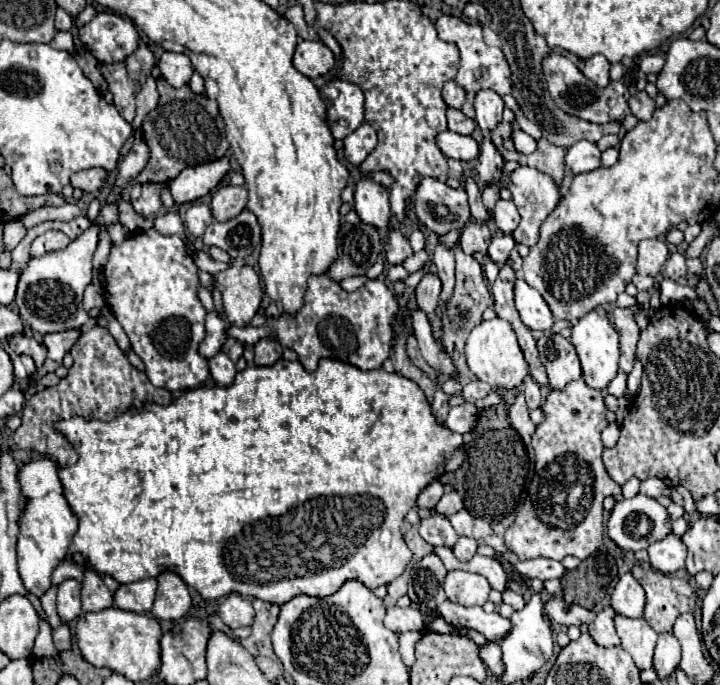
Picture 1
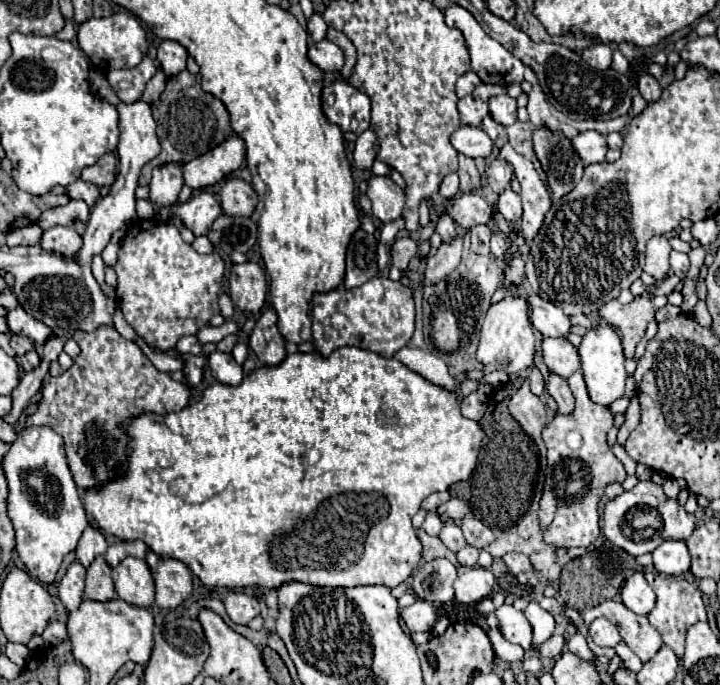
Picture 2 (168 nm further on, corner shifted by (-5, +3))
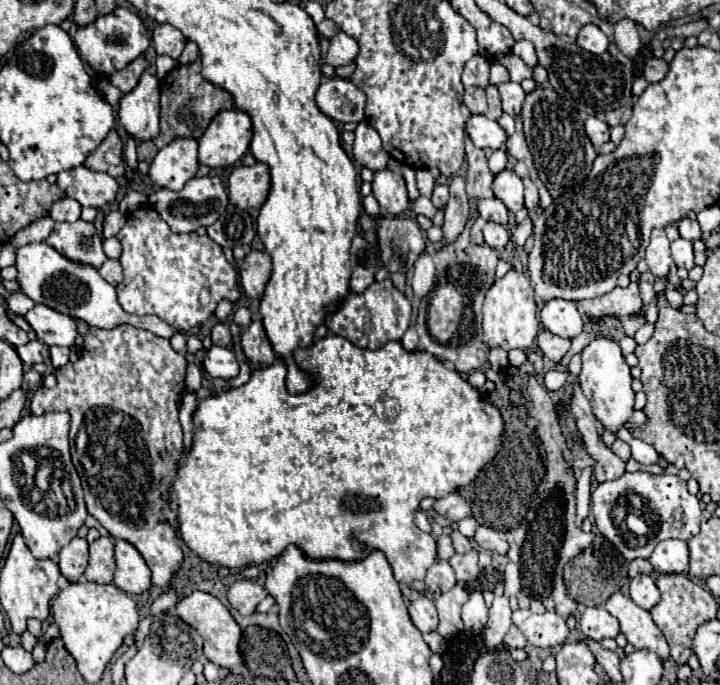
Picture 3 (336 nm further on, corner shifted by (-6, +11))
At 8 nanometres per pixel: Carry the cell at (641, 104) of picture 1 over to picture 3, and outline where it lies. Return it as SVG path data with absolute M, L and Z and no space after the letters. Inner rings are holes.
M652 57L650 61L646 61L646 67L644 67L644 79L648 83L658 83L666 77L668 73L668 63L664 59L656 59Z

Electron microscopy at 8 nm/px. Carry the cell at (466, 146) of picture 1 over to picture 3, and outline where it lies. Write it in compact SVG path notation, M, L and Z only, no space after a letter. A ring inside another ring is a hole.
M472 115L466 123L466 133L480 149L500 149L508 139L500 123L488 119L486 115Z

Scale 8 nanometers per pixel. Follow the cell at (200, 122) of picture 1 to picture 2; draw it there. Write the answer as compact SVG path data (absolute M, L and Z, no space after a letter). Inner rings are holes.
M181 71L179 75L169 77L167 89L159 97L159 101L151 105L151 109L153 109L153 119L157 123L157 137L161 141L161 153L153 161L149 161L149 165L143 167L141 177L139 177L141 185L143 185L143 179L149 181L151 171L157 165L165 165L165 163L185 165L191 159L215 149L217 145L221 145L225 139L233 135L225 105L211 93L205 93L201 89L201 77L191 75L189 71Z

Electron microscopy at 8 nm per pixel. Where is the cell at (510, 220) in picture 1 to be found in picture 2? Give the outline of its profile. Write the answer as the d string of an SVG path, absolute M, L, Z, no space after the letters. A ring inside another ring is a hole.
M507 187L497 199L497 209L501 211L501 215L509 223L519 223L519 219L521 219L521 197Z

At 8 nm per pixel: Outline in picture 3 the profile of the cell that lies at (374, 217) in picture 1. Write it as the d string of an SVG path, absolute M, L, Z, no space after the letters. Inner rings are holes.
M382 169L374 175L372 193L378 199L380 207L386 209L386 213L390 215L402 215L408 207L408 191L404 177L390 169Z

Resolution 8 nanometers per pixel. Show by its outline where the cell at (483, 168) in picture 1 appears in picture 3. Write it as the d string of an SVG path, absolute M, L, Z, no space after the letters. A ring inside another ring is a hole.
M488 85L486 95L488 95L488 111L486 111L486 117L498 121L500 115L502 115L502 107L500 107L500 93L498 93L496 85Z

